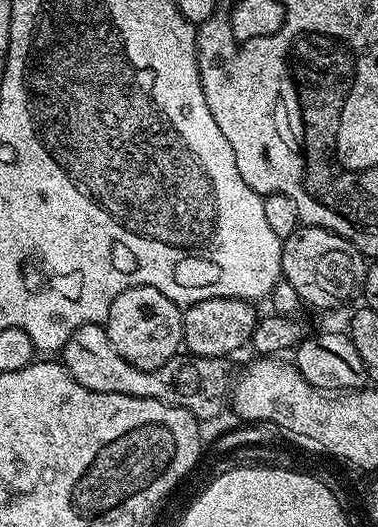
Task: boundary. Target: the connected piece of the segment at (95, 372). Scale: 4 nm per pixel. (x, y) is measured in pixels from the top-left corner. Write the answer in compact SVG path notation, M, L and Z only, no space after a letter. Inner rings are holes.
M104 324L84 325L76 329L69 342L59 351L59 361L80 385L87 387L87 391L155 399L186 409L201 423L219 416L231 401L230 362L226 358L178 355L163 363L163 367L140 369L127 363L127 359L123 359L123 355L111 347Z

